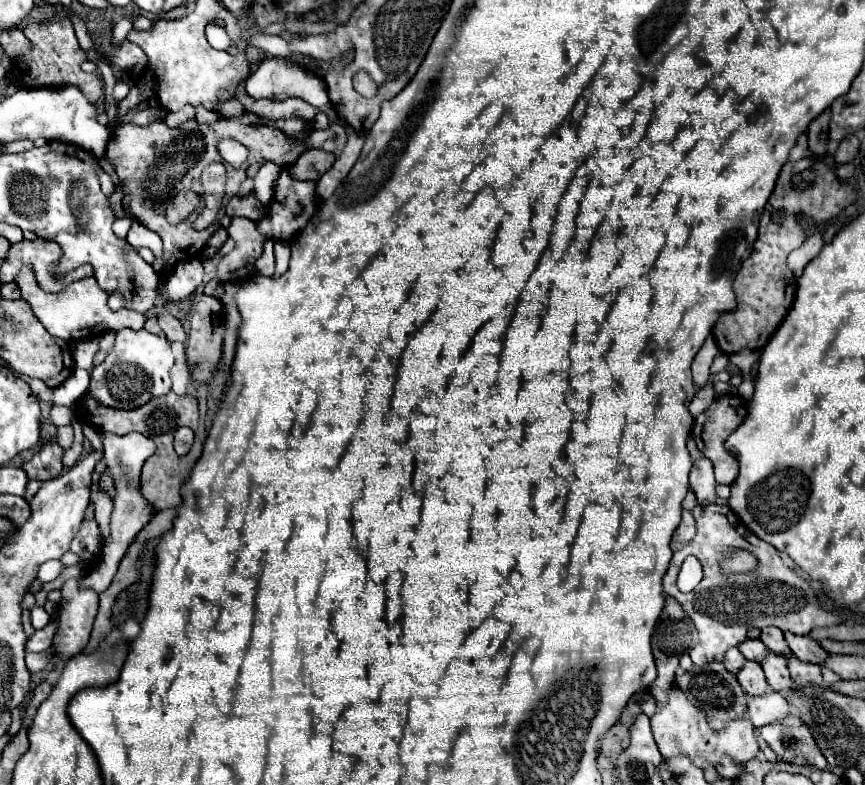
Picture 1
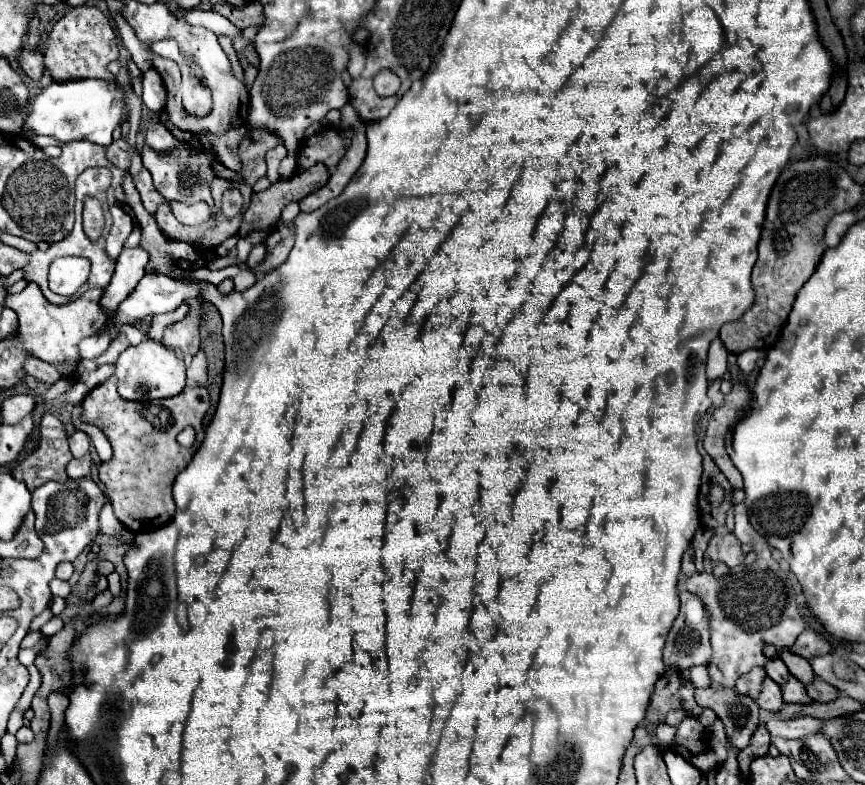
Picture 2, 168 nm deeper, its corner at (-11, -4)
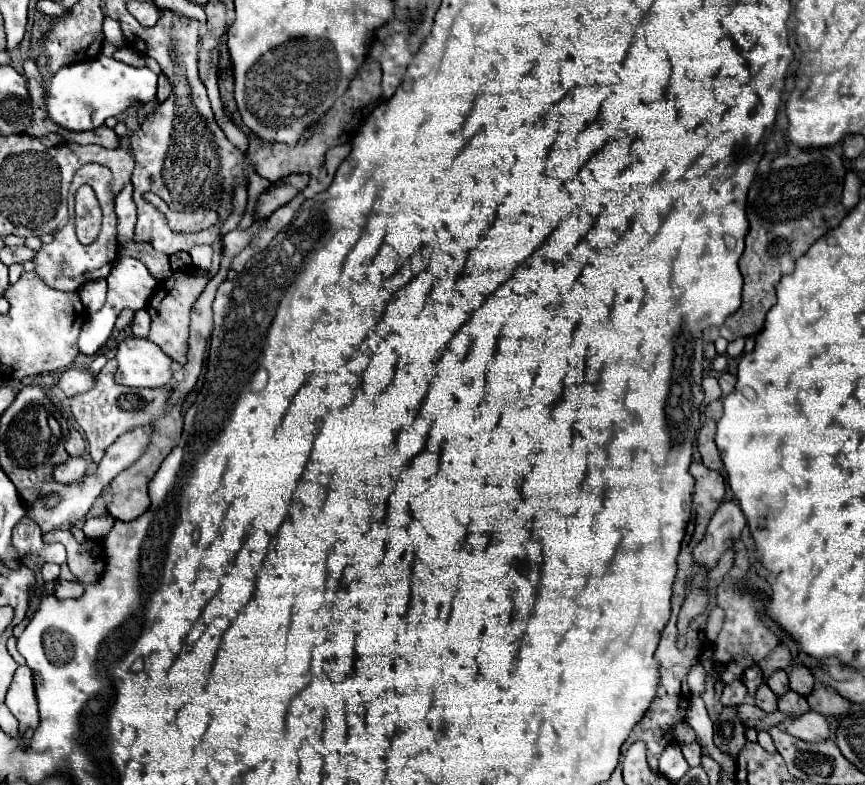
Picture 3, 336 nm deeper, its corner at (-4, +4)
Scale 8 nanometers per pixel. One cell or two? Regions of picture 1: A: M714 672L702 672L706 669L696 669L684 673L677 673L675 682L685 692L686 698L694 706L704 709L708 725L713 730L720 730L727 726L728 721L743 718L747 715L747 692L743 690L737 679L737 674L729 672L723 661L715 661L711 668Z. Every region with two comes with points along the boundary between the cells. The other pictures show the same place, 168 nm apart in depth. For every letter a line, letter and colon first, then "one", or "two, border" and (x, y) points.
A: one

